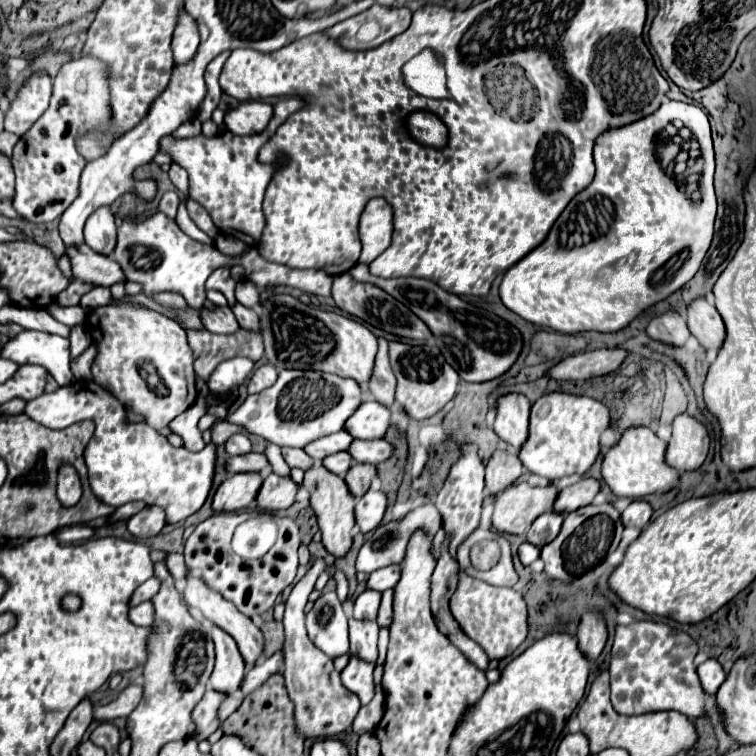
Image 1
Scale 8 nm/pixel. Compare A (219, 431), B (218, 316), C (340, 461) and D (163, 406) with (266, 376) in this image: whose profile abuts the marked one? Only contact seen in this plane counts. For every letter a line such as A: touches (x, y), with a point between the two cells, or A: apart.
A: apart
B: apart
C: apart
D: apart

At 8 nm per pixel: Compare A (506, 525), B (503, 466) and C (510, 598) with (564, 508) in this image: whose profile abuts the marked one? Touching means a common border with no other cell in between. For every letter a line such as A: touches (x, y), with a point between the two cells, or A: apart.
A: touches (555, 498)
B: apart
C: apart

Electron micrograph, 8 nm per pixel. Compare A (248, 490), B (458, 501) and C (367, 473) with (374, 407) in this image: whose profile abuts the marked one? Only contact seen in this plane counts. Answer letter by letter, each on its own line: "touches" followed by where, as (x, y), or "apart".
A: apart
B: apart
C: apart

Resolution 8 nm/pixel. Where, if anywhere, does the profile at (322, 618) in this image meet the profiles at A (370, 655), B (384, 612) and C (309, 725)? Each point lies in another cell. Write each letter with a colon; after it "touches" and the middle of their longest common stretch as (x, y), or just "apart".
A: touches (348, 636)
B: apart
C: touches (313, 642)

